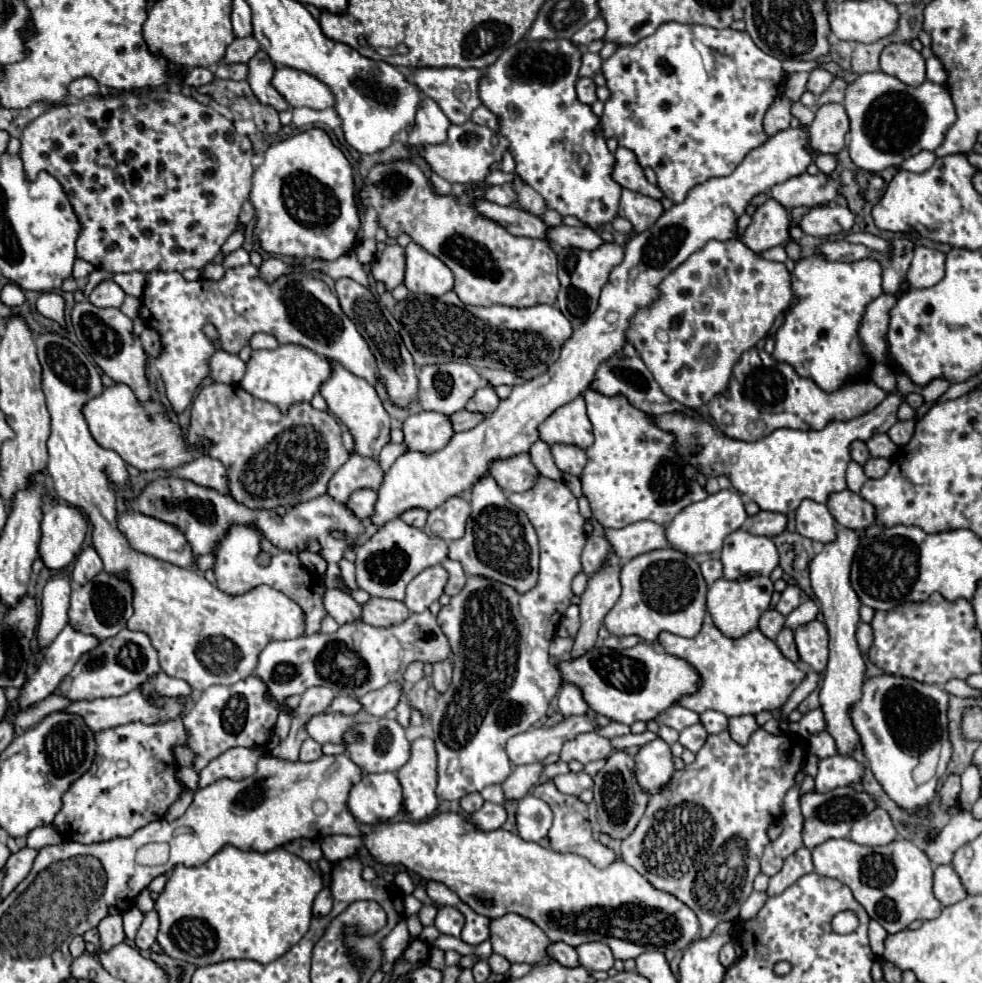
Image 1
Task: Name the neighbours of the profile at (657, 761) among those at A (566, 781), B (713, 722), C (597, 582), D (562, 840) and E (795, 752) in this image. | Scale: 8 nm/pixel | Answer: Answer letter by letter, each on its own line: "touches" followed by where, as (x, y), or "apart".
A: apart
B: apart
C: apart
D: apart
E: touches (666, 786)

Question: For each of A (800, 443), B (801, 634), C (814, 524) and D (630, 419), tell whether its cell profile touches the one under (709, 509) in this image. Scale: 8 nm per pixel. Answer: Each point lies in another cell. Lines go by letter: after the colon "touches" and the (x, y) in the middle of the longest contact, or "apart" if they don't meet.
A: touches (738, 493)
B: apart
C: apart
D: touches (686, 506)

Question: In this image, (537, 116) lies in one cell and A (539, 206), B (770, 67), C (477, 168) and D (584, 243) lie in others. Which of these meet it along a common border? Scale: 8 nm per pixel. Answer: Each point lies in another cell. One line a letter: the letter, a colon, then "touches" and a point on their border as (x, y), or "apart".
A: touches (535, 190)
B: touches (596, 128)
C: touches (506, 139)
D: touches (591, 228)

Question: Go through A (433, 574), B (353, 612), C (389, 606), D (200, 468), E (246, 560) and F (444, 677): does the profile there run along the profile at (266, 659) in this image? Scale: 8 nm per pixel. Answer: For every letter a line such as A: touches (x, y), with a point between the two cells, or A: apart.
A: touches (420, 612)
B: touches (350, 622)
C: touches (385, 627)
D: apart
E: touches (313, 633)
F: touches (441, 661)

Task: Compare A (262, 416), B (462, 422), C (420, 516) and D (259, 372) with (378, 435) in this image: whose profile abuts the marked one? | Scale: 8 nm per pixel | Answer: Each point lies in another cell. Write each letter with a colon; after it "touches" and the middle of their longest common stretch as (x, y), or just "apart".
A: touches (335, 416)
B: apart
C: apart
D: touches (328, 378)

